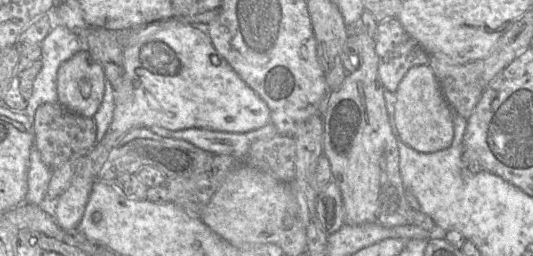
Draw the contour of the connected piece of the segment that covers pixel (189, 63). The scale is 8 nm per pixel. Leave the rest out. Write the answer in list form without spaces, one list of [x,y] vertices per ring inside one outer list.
[[[161,20],[140,31],[138,41],[124,48],[124,75],[114,89],[115,109],[113,120],[103,139],[78,161],[69,187],[55,202],[55,221],[66,232],[76,232],[82,219],[92,187],[114,146],[129,131],[139,127],[162,127],[168,130],[206,128],[228,132],[249,132],[270,122],[267,103],[231,67],[213,46],[207,33],[191,24],[177,20]]]

